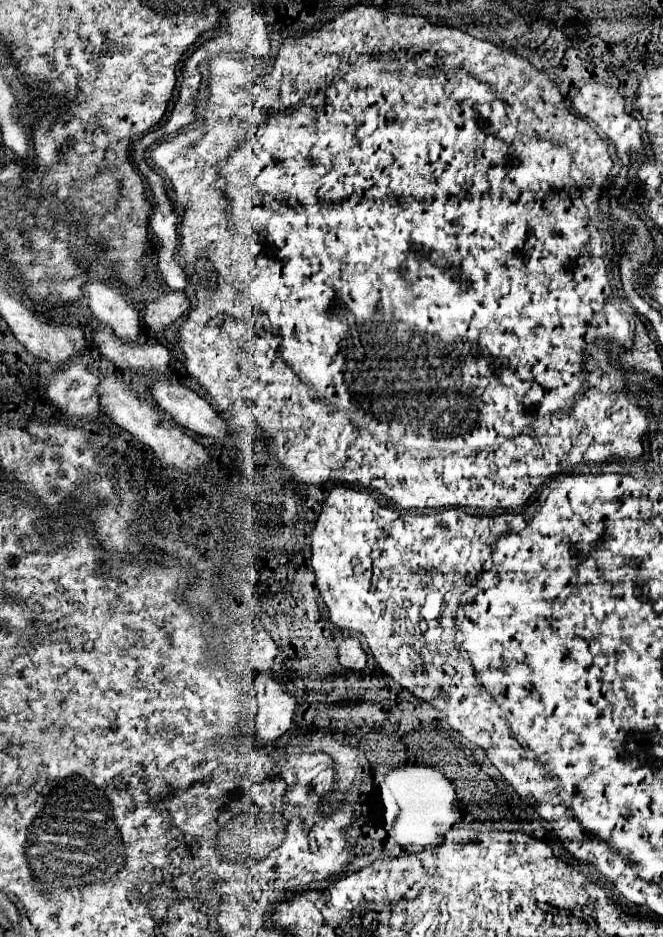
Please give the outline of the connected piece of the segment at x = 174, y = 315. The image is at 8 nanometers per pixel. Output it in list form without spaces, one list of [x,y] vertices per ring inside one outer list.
[[[172,291],[162,295],[158,301],[148,303],[144,321],[152,331],[164,331],[176,319],[180,319],[188,307],[190,307],[188,297],[182,291]]]

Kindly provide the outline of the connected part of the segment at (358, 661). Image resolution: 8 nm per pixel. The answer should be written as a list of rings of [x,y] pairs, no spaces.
[[[348,637],[338,647],[338,661],[344,669],[362,671],[366,667],[366,653],[356,637]]]

